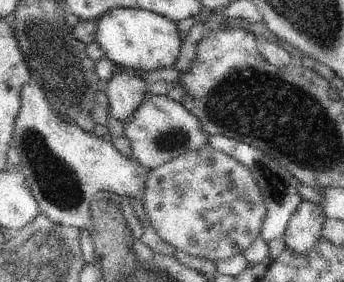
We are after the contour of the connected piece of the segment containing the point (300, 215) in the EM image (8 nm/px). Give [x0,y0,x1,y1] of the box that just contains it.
[284,199,327,255]

